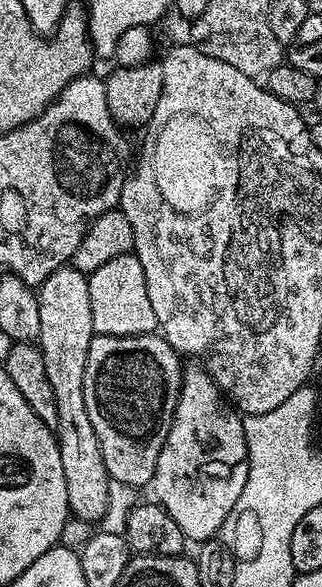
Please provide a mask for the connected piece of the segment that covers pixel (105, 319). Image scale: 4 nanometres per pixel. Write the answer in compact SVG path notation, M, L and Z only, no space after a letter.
M134 252L117 255L117 259L109 259L109 263L90 273L87 282L89 308L93 311L93 327L96 334L128 337L156 332L153 307L149 304L149 287L145 287L145 271L141 271L141 263Z

